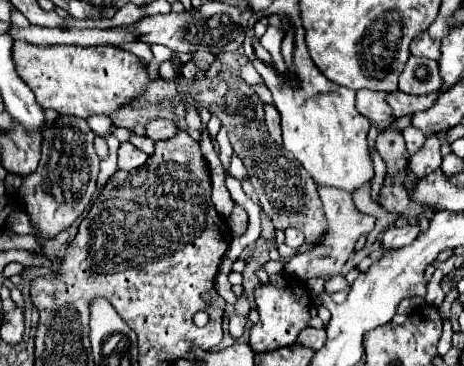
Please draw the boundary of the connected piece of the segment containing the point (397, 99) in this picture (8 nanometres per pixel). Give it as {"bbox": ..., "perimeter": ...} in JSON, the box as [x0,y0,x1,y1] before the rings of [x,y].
{"bbox":[386,91,438,117],"perimeter":[[[392,91],[386,95],[388,105],[392,107],[392,117],[404,117],[412,115],[418,111],[426,111],[432,107],[432,103],[438,99],[438,93],[428,93],[428,95],[406,95],[402,91]]]}

